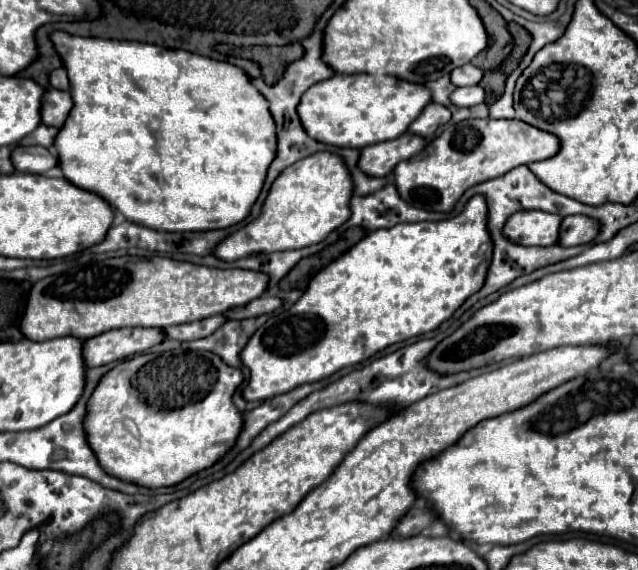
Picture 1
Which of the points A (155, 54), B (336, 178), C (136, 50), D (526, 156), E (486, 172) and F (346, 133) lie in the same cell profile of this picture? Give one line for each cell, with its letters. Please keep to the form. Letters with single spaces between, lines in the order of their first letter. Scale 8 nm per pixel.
A C
B
D E
F

